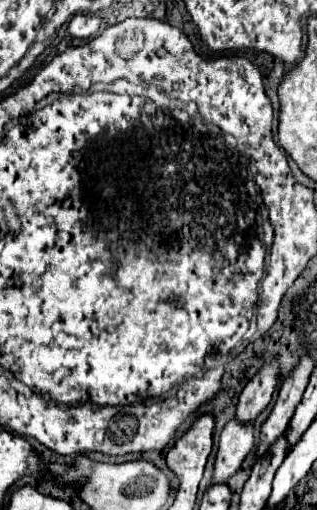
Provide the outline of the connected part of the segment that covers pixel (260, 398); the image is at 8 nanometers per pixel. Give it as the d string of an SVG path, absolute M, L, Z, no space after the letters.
M277 364L273 368L261 368L243 388L239 402L235 406L235 420L249 422L255 420L271 402L273 390L277 386Z

